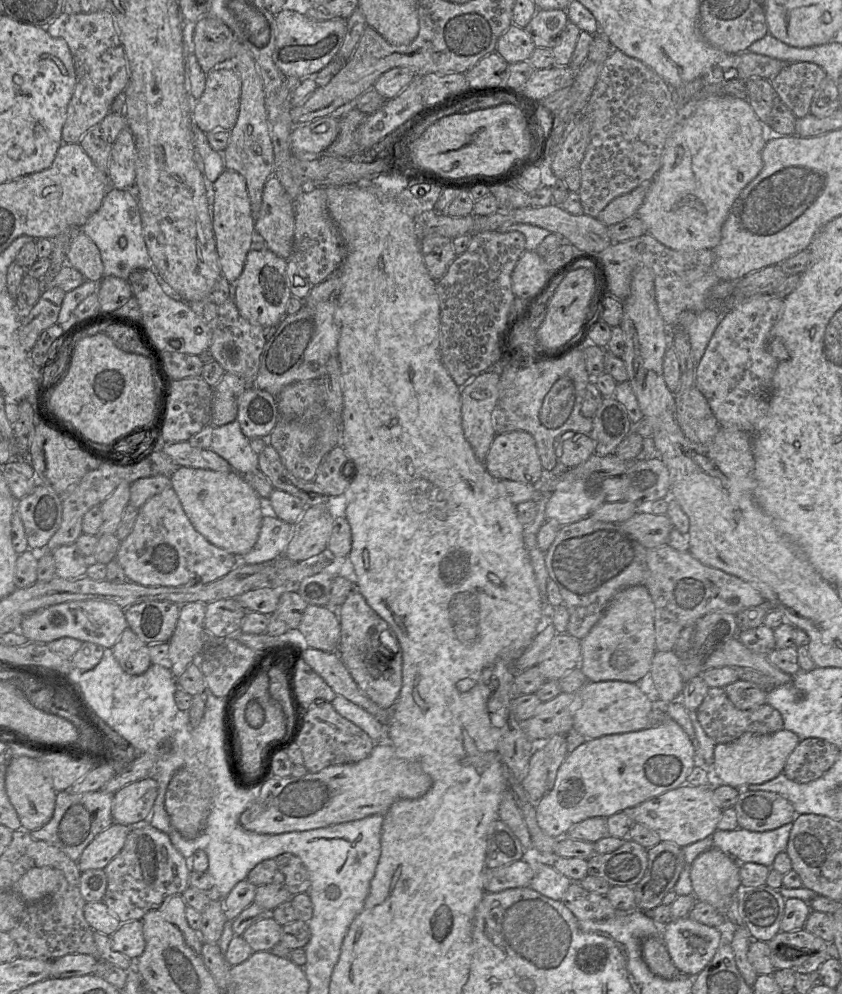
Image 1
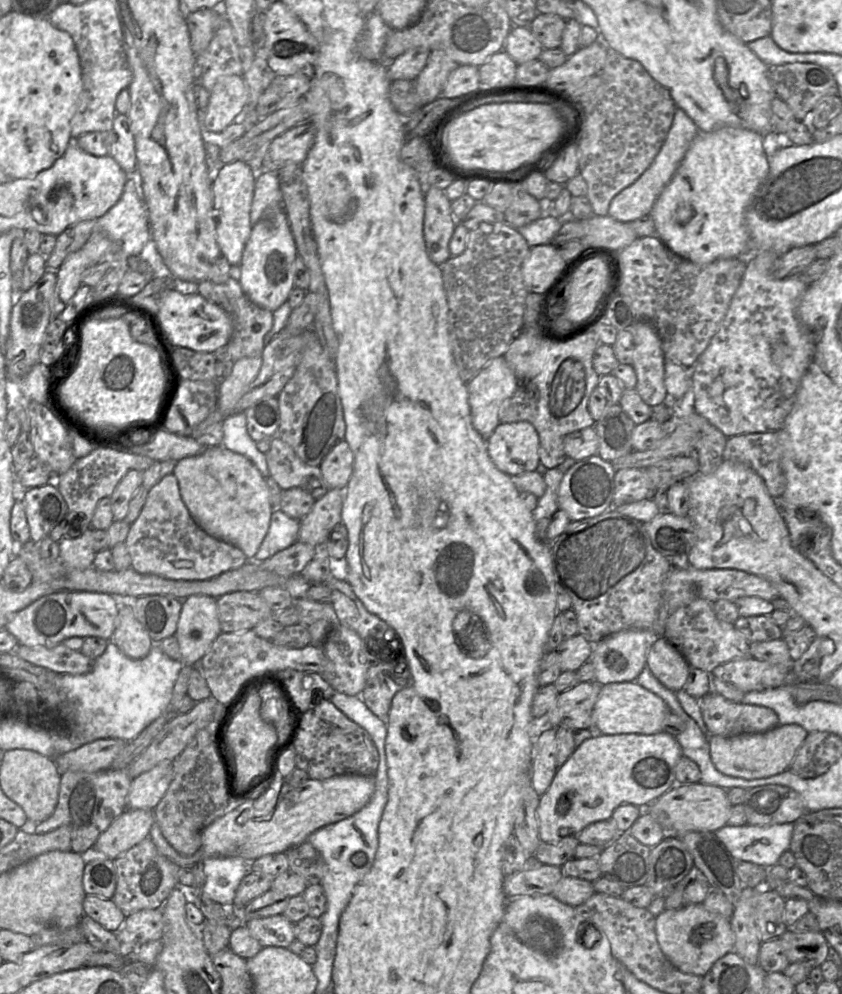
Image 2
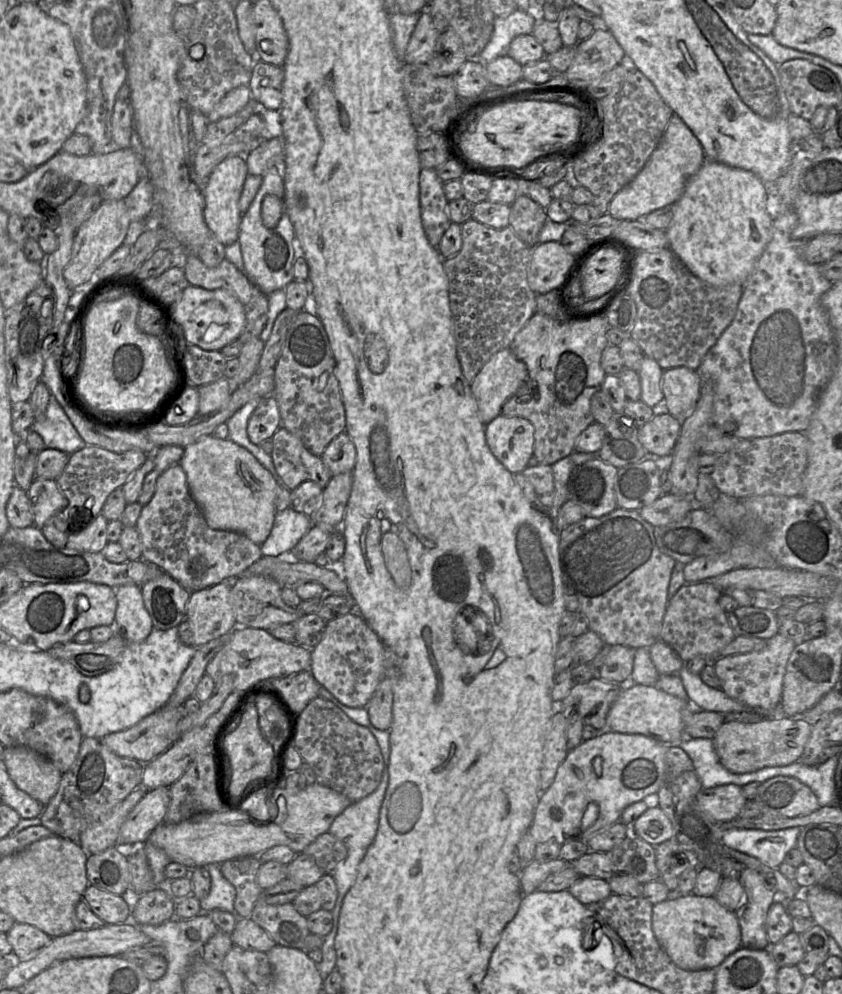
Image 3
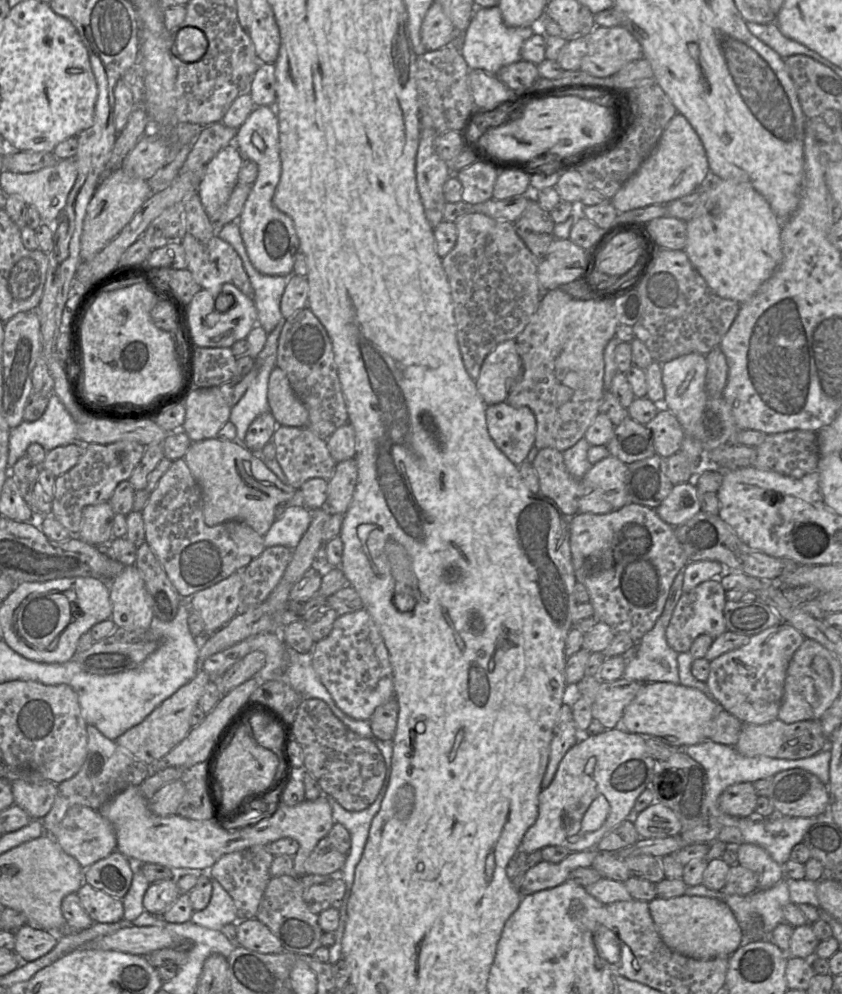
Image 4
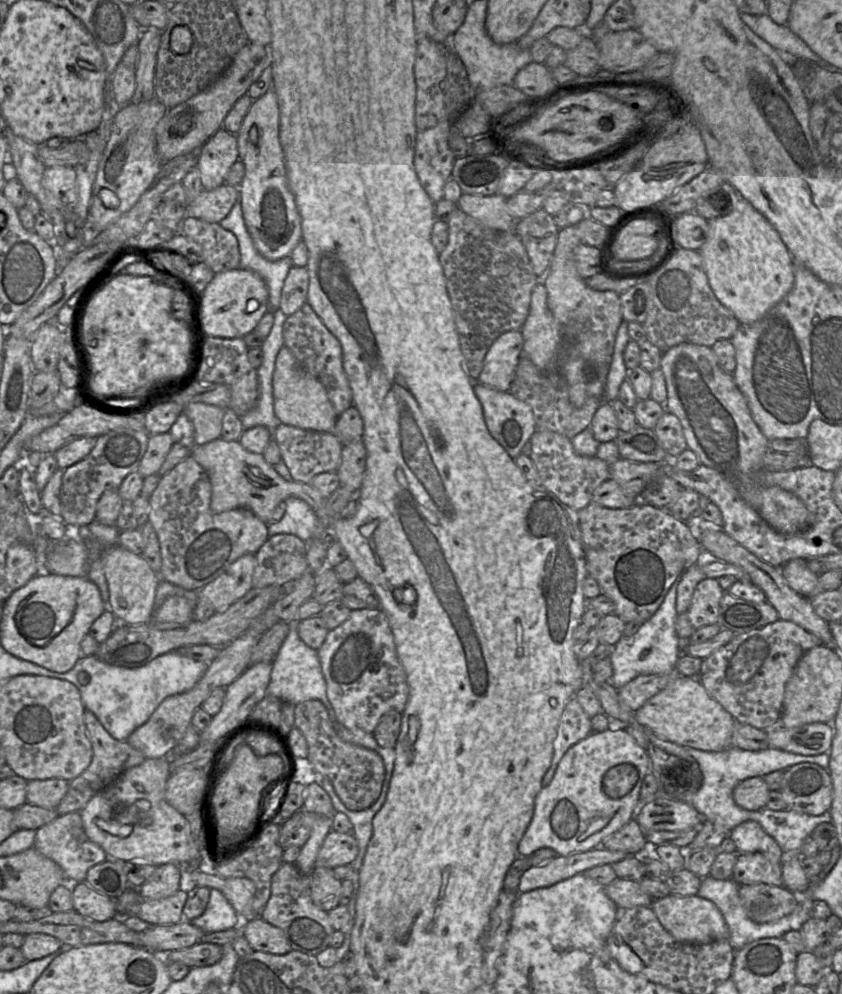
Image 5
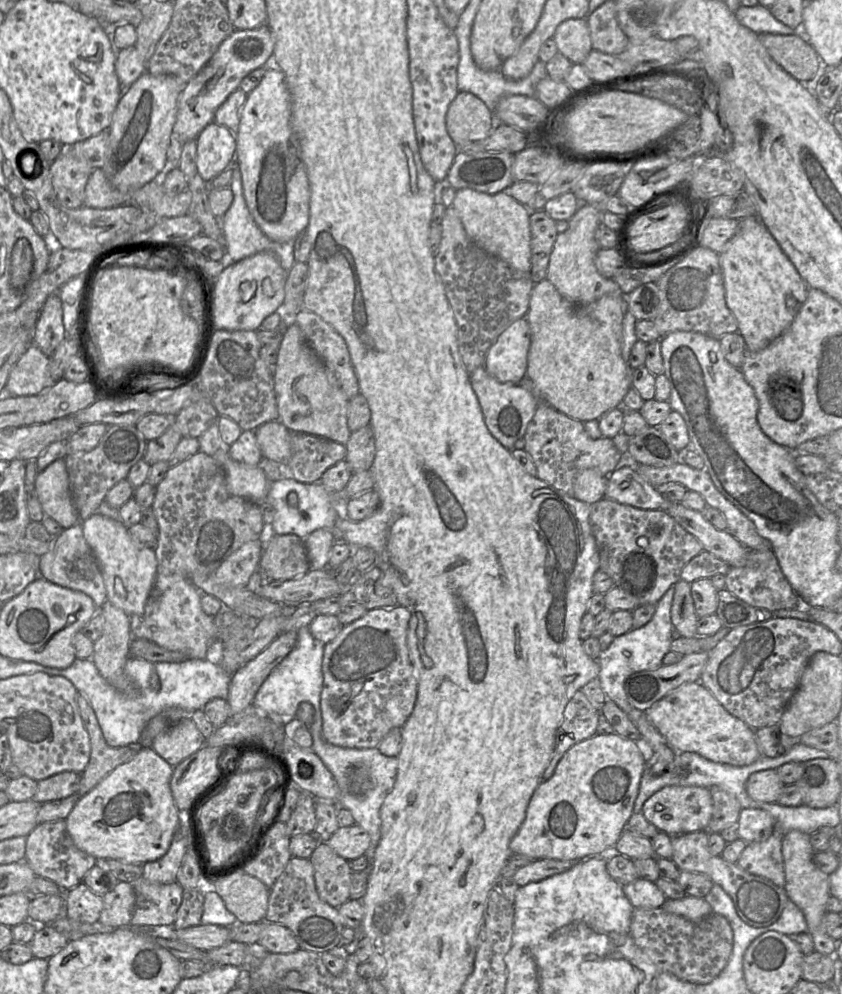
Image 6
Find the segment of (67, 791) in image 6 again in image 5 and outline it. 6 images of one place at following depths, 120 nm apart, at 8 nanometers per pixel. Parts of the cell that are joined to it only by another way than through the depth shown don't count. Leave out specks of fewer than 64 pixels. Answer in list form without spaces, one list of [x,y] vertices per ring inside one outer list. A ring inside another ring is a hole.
[[[60,778],[29,780],[26,787],[27,803],[47,809],[56,809],[66,795],[69,781]]]

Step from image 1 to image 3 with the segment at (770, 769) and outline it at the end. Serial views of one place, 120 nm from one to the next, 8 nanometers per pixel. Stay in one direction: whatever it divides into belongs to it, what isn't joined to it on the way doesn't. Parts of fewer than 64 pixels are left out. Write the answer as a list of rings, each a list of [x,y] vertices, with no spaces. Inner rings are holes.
[[[764,718],[756,723],[724,722],[713,740],[720,763],[735,774],[754,772],[765,767],[786,766],[797,762],[810,737],[812,725],[800,719]]]

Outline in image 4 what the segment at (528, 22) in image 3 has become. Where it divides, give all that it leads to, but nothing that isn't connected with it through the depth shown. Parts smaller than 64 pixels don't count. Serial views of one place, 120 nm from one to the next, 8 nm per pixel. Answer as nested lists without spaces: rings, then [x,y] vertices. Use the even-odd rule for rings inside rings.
[[[498,6],[477,7],[471,22],[463,34],[460,52],[470,70],[481,69],[486,73],[497,75],[499,70],[509,64],[522,59],[521,47],[523,43],[536,32],[536,27],[509,27],[502,18]]]

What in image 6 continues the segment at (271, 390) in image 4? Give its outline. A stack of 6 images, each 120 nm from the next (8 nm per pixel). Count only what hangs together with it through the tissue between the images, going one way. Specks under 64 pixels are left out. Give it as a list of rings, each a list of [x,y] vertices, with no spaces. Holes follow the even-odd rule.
[[[290,323],[284,331],[274,367],[278,421],[291,432],[315,435],[345,445],[351,436],[347,414],[349,399],[334,374],[307,344],[300,327]]]

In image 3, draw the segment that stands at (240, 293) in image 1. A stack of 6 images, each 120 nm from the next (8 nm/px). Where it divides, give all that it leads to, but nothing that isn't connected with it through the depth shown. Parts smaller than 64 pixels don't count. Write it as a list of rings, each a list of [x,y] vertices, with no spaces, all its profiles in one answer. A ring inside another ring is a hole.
[[[277,166],[272,167],[263,176],[261,186],[249,209],[242,214],[239,226],[239,243],[244,263],[244,272],[248,278],[266,295],[285,287],[294,280],[293,263],[299,253],[295,243],[294,227],[287,214],[283,214],[273,229],[264,226],[261,217],[262,203],[266,196],[284,196],[284,177]]]

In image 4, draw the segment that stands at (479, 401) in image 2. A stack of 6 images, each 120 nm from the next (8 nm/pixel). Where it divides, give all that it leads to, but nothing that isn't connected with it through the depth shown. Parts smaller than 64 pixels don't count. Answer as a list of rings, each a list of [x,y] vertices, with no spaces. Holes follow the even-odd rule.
[[[515,339],[500,343],[485,358],[478,379],[477,390],[486,405],[506,401],[510,389],[521,375],[522,361]]]

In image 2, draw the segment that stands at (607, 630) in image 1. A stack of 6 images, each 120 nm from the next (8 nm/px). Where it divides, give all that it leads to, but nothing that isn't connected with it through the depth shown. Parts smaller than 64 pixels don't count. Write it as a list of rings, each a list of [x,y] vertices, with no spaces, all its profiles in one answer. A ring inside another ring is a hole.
[[[627,629],[592,643],[590,662],[595,669],[594,681],[600,685],[636,681],[646,666],[647,655],[652,643],[658,638],[653,630]]]

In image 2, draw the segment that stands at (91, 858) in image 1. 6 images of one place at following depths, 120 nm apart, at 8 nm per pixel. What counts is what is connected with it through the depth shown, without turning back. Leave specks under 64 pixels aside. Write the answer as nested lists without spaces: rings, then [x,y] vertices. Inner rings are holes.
[[[126,809],[99,836],[93,848],[104,857],[115,860],[149,837],[154,823],[154,811]]]

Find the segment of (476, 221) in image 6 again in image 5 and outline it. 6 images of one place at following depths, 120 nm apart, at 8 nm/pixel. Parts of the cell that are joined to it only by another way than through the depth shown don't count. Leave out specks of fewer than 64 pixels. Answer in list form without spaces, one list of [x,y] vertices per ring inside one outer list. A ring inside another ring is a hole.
[[[462,194],[457,207],[488,228],[515,232],[516,220],[507,210],[507,198],[500,194],[491,196]]]

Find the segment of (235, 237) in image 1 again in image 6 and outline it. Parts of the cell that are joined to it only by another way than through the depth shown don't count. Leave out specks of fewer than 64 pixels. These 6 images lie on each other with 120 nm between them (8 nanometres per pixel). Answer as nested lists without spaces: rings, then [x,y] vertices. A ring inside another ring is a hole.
[[[215,122],[208,124],[196,138],[197,171],[209,182],[233,165],[236,139],[231,130]]]

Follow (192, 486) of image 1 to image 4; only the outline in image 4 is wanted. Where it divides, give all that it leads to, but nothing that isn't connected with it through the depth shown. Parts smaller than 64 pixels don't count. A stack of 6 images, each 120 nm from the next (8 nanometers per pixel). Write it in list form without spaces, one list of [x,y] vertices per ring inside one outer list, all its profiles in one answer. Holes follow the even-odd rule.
[[[215,437],[192,442],[183,459],[200,486],[204,522],[209,527],[236,520],[265,536],[275,521],[276,507],[299,501],[299,491],[282,483],[259,457],[236,441]]]

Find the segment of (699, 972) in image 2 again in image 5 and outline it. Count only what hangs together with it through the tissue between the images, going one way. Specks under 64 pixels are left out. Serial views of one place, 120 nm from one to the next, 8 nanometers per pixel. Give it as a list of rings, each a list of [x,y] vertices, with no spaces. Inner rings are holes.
[[[668,895],[653,900],[651,908],[664,929],[677,941],[689,944],[706,944],[718,940],[729,940],[730,933],[718,907],[710,900],[697,895]]]

